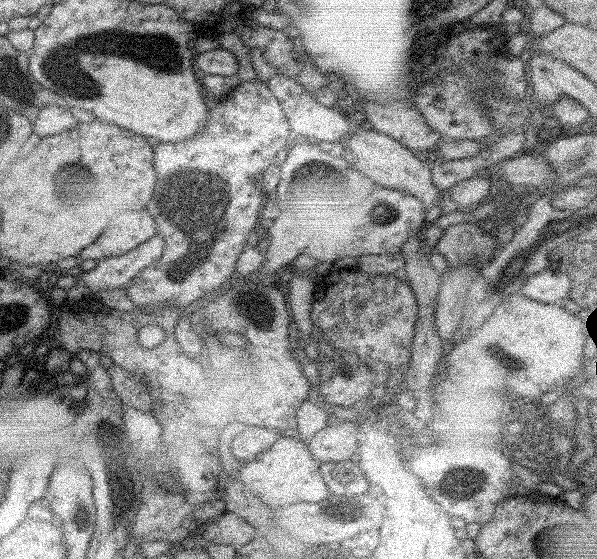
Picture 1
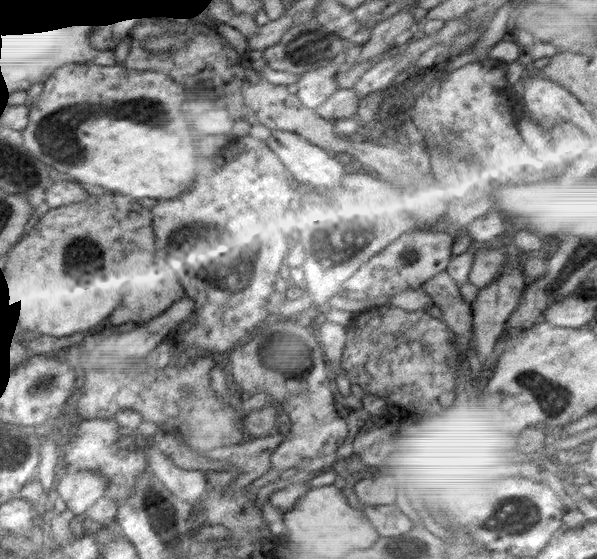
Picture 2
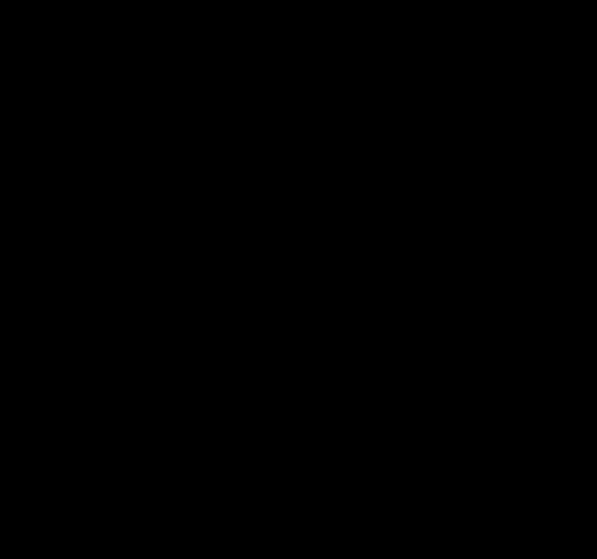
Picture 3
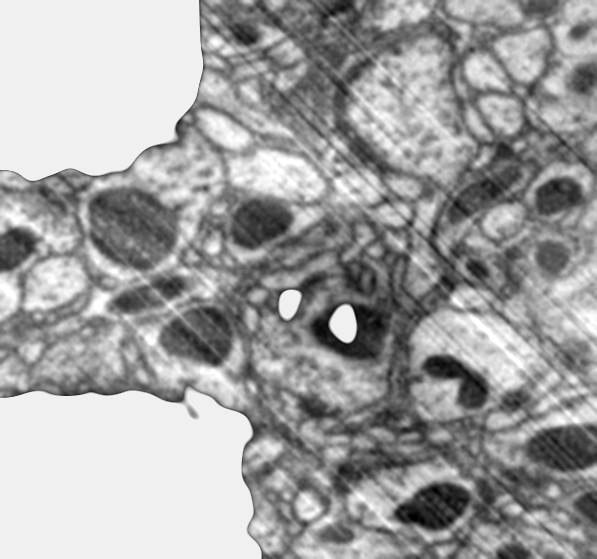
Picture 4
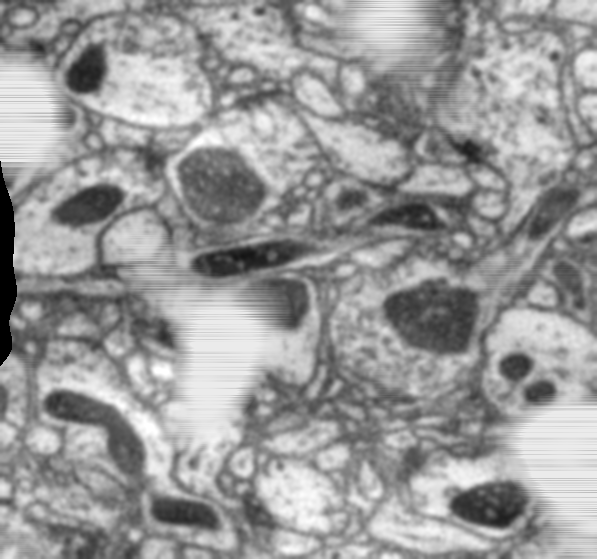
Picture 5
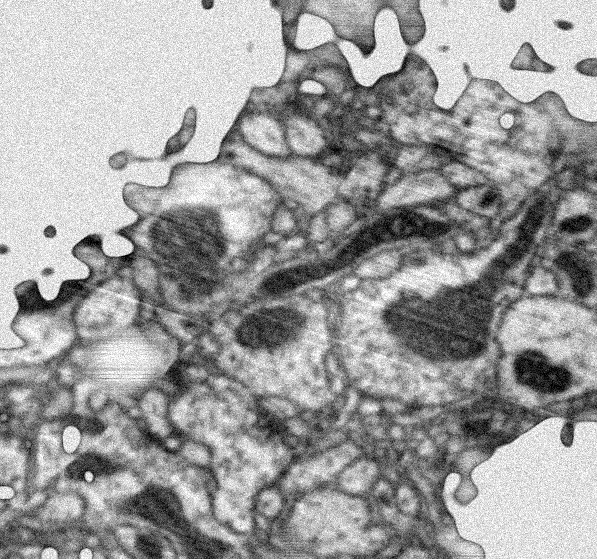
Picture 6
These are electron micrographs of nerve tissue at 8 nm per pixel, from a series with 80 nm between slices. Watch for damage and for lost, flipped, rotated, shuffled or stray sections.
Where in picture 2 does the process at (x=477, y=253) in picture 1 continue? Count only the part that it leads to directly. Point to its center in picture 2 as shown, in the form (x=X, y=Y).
(x=486, y=264)

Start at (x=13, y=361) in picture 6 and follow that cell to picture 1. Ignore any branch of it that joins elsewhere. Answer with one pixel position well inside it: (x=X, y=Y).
(x=55, y=203)

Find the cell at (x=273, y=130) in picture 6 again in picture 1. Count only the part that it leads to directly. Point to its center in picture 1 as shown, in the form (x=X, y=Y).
(x=307, y=117)

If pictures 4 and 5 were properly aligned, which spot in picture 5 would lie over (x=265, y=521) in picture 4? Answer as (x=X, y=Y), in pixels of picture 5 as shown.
(x=324, y=499)

